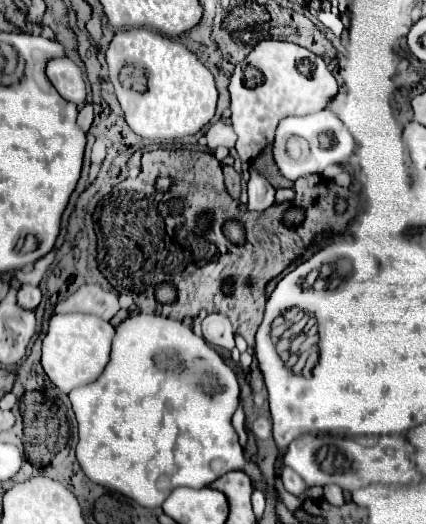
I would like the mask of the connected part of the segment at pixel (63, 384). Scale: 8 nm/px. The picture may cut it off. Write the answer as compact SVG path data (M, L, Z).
M85 313L53 315L49 319L49 329L43 337L43 349L41 349L41 365L51 383L63 393L69 393L79 385L93 383L93 379L101 375L101 371L109 361L113 333L115 333L113 325L95 315L85 315Z

